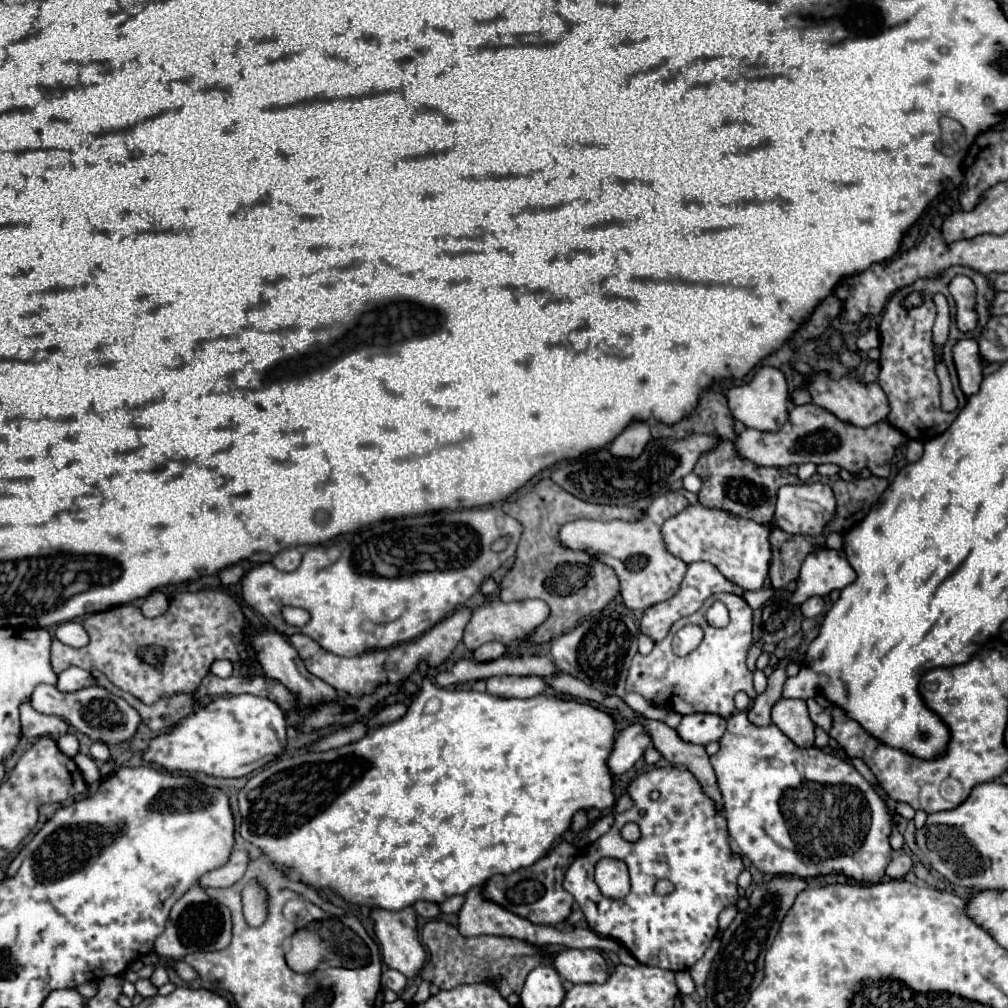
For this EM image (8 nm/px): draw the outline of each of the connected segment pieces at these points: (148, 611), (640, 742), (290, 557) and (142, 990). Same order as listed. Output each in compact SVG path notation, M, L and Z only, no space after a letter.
M153 591L149 597L143 599L143 603L141 603L141 613L143 613L145 617L153 619L153 617L163 615L163 613L167 611L167 607L169 607L167 597L165 597L161 591Z
M629 725L625 727L613 747L613 753L609 757L609 767L613 775L621 775L627 769L631 769L635 765L637 759L641 759L643 749L651 747L651 737L647 737L647 733L643 733L643 729L639 729L639 725Z
M295 547L285 549L273 557L273 565L279 571L295 571L299 567L299 563L301 563L301 551Z
M139 979L139 981L135 983L135 987L137 987L137 993L139 993L141 997L153 997L153 995L157 995L157 987L151 985L149 979Z

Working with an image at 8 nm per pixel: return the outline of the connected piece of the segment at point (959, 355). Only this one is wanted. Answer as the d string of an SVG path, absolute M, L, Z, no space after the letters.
M963 339L953 347L953 359L959 373L959 383L963 393L975 395L979 391L979 385L983 381L983 369L987 367L987 361L983 361L979 353L979 345L975 339Z

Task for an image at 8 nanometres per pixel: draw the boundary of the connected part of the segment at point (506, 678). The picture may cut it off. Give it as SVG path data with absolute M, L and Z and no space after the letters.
M501 675L501 677L489 677L487 679L487 693L499 695L499 697L535 697L547 689L547 683L543 677L527 675L527 677L513 677L513 675Z

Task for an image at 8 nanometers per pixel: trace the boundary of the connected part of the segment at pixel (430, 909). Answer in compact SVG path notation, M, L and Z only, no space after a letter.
M417 901L415 905L415 911L425 917L425 919L435 919L441 911L439 911L439 905L437 903L429 903L429 901Z

